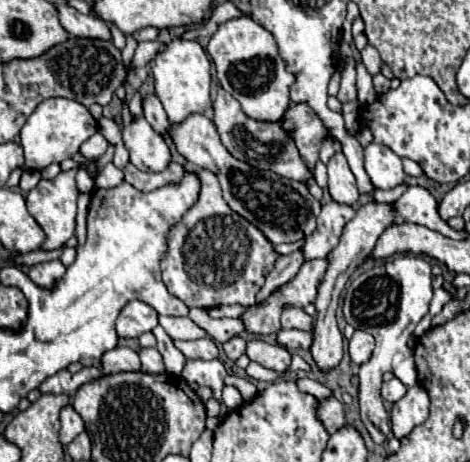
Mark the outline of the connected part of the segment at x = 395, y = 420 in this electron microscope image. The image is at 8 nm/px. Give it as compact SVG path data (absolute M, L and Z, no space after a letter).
M416 384L408 388L402 400L394 402L392 408L392 430L396 438L404 438L410 430L428 418L428 392L424 386Z

